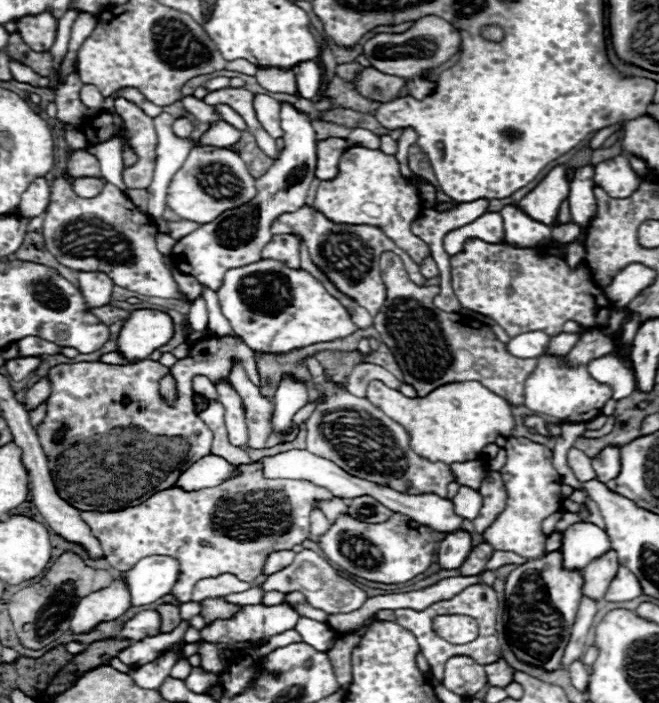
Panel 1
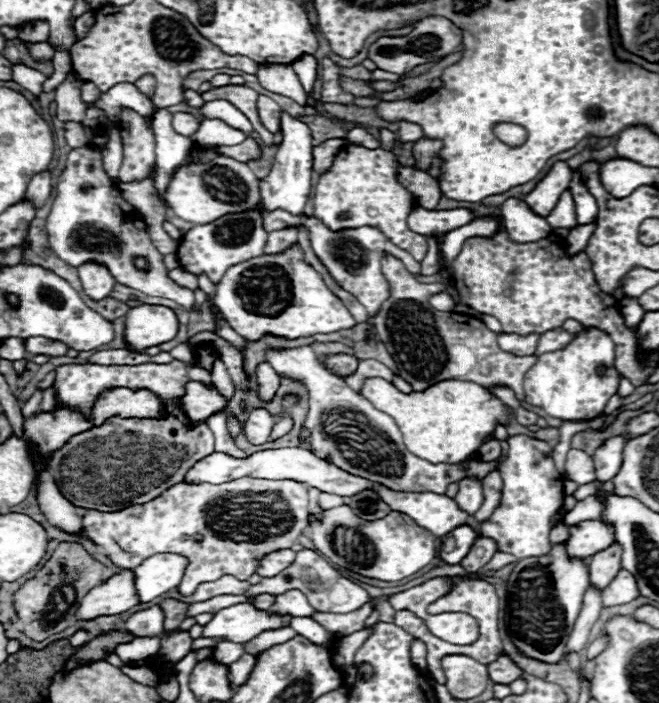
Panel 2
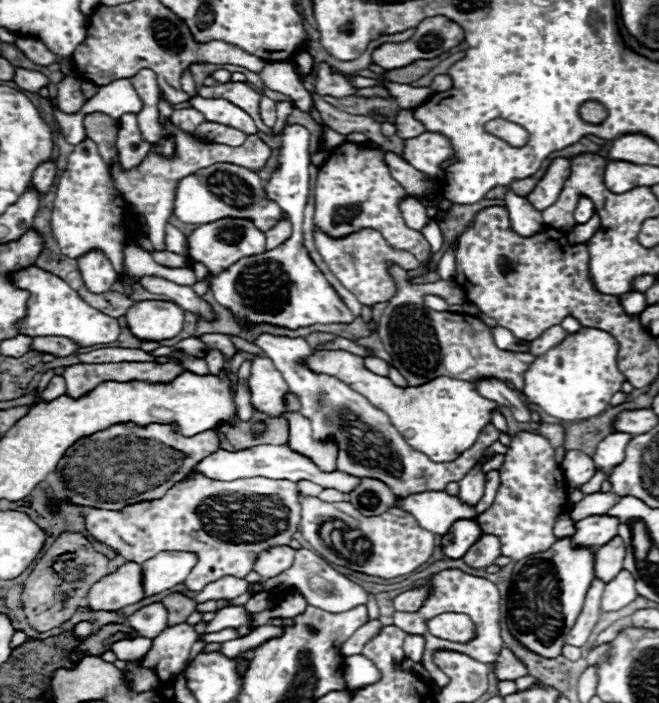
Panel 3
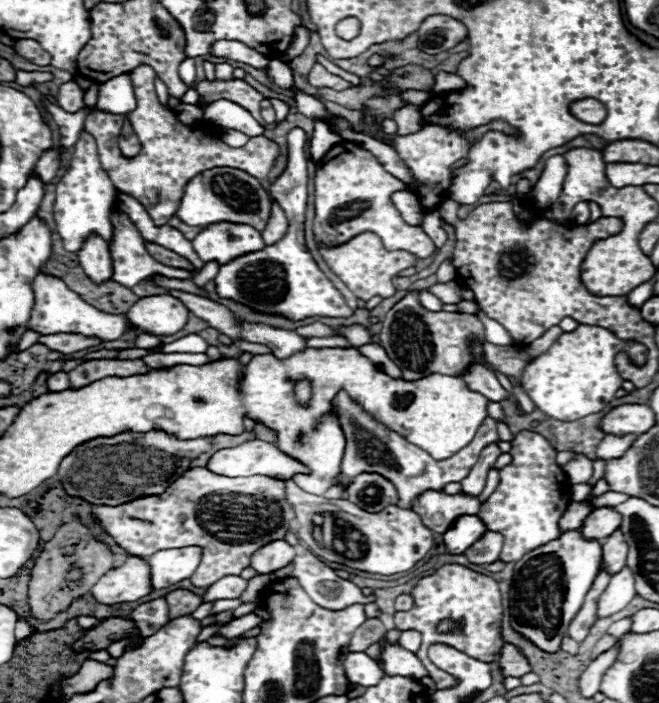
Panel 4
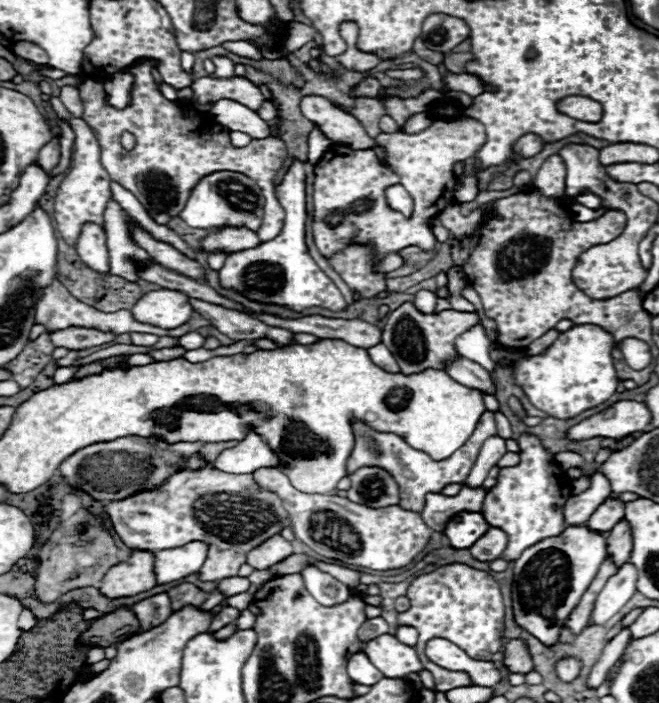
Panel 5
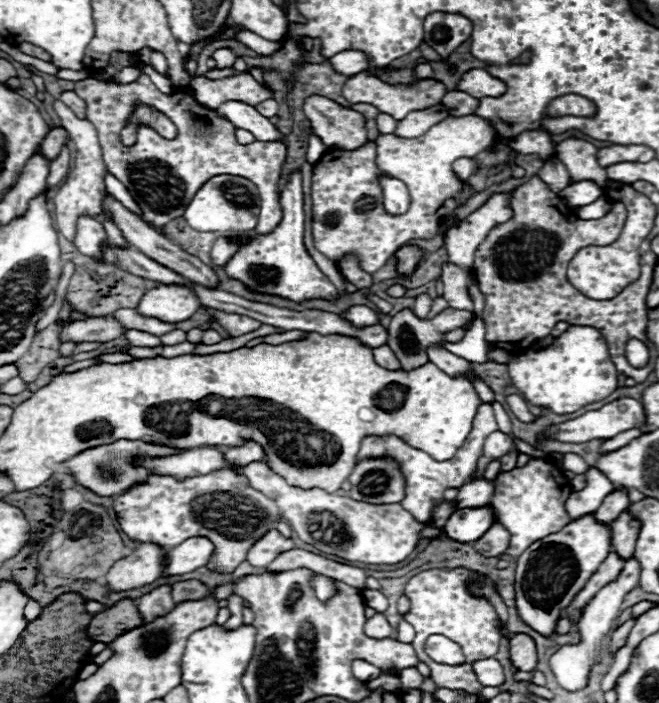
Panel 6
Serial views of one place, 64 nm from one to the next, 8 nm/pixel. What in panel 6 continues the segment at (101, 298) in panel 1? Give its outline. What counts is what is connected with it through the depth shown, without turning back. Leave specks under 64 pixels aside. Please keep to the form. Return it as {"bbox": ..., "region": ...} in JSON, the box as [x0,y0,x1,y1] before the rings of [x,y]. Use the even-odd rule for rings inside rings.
{"bbox":[76,218,106,262],"region":[[[80,218],[78,230],[76,230],[76,242],[80,254],[94,258],[96,262],[102,262],[102,242],[106,240],[104,226],[94,218]]]}

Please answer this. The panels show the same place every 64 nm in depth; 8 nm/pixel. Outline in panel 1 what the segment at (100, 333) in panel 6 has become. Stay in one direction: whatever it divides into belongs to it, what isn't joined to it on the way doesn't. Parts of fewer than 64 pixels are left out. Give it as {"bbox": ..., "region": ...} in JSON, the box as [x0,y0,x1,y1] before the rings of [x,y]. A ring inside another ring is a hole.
{"bbox":[18,338,60,356],"region":[[[22,338],[18,344],[18,356],[52,356],[60,354],[60,346],[52,346],[52,342],[44,342],[40,338]]]}

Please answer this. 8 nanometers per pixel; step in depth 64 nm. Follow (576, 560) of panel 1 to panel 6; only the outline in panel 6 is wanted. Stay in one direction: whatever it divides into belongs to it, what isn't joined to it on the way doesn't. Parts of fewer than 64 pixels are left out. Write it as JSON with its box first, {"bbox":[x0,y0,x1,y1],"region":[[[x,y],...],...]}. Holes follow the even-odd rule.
{"bbox":[594,490,628,526],"region":[[[614,490],[612,494],[608,494],[608,498],[604,498],[600,510],[596,510],[594,518],[600,524],[610,526],[626,508],[628,508],[628,492],[626,490]]]}

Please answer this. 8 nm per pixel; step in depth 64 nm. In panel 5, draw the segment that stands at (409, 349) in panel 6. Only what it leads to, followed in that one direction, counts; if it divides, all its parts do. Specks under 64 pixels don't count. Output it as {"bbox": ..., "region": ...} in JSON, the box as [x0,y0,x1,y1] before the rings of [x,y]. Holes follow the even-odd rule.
{"bbox":[382,302,478,376],"region":[[[404,302],[386,316],[386,326],[382,328],[382,344],[392,352],[400,370],[410,376],[424,372],[428,368],[444,370],[446,362],[452,362],[460,354],[454,348],[454,342],[460,334],[478,324],[476,314],[460,314],[456,310],[444,310],[438,314],[422,314],[412,302]]]}

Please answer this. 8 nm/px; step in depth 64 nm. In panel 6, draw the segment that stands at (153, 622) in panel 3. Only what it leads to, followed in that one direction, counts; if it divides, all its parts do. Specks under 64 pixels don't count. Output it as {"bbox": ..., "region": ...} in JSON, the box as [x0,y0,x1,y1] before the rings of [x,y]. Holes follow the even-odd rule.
{"bbox":[136,586,174,624],"region":[[[160,586],[156,590],[152,590],[150,594],[142,596],[136,600],[136,606],[138,606],[138,612],[142,616],[142,620],[148,624],[152,622],[154,618],[158,616],[164,616],[168,614],[172,608],[174,608],[174,602],[172,602],[172,588],[170,586]]]}

